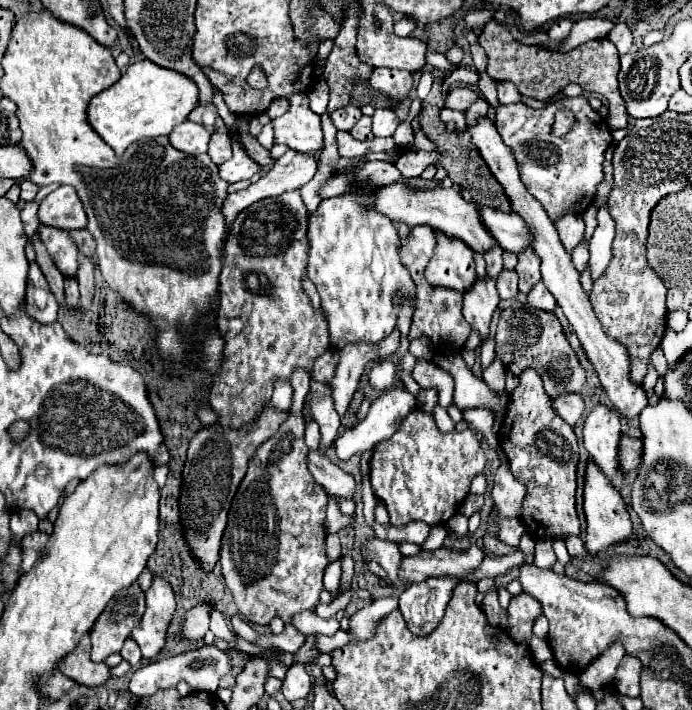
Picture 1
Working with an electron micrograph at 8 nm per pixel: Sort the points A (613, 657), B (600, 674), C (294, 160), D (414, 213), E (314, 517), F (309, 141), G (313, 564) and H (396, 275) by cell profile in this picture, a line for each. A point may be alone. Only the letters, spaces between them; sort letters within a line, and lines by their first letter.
A B
C
D
E G
F
H

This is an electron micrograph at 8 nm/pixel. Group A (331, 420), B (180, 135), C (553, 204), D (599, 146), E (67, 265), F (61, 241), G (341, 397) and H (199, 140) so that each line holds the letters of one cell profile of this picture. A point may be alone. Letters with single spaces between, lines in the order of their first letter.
A
B H
C D
E F
G

